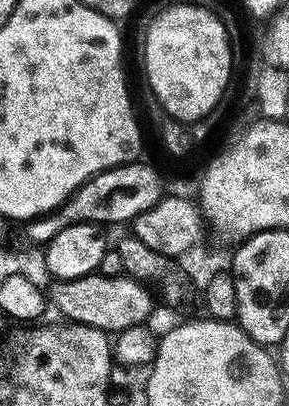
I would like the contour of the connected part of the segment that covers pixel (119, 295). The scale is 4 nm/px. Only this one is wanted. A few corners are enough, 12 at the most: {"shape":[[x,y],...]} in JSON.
{"shape":[[131,276],[54,280],[63,321],[117,334],[145,325],[154,300]]}

